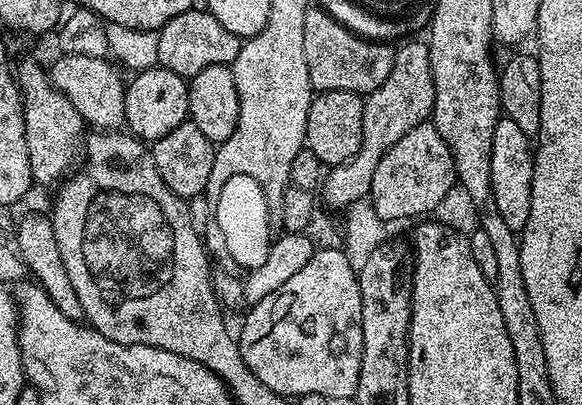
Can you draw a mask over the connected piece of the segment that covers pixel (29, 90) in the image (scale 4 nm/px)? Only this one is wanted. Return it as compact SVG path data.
M31 59L25 60L17 67L17 82L23 101L25 146L29 148L31 178L36 184L58 184L68 178L69 172L80 162L85 149L85 124L81 113L77 113L73 101L69 101L65 93L51 84L46 66L42 67Z

